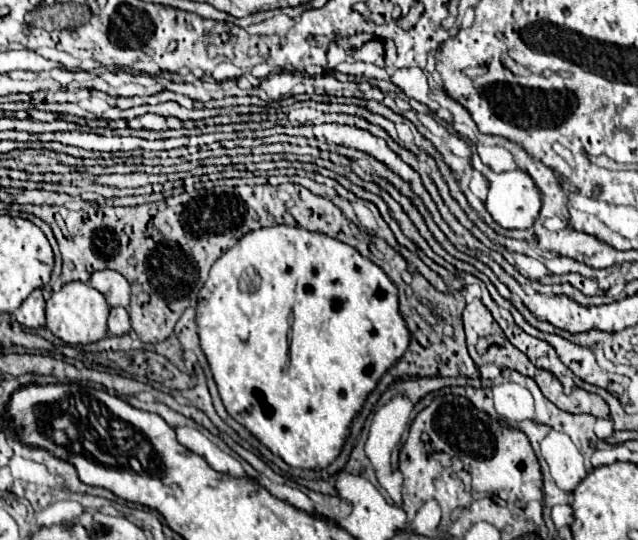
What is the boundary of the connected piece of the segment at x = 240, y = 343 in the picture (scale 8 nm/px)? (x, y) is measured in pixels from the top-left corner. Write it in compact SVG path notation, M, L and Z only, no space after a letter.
M271 226L249 232L211 266L209 278L199 292L197 326L201 348L207 356L213 378L219 386L223 406L227 408L229 416L243 424L261 444L265 444L275 456L281 456L289 466L307 470L323 470L341 454L341 448L351 432L351 424L361 412L367 396L375 390L383 374L403 358L411 340L411 334L399 312L399 292L377 264L363 258L355 248L335 238L329 238L321 232L299 230L293 226Z

